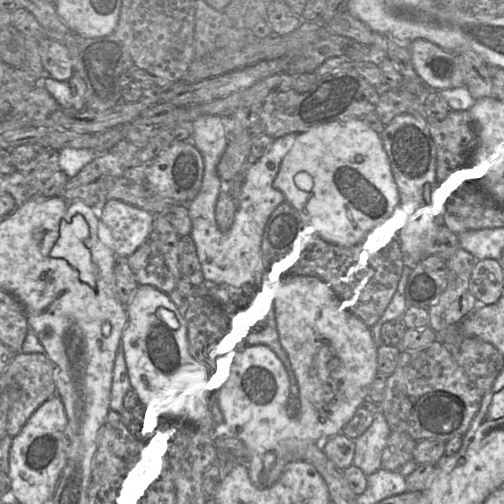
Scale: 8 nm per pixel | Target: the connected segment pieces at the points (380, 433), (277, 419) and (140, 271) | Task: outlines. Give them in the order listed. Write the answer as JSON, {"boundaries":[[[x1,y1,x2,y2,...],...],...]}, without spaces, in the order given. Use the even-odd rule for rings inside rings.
{"boundaries":[[[379,411,371,426,354,440,353,465,361,469,366,476,382,468,382,454,391,432,384,414]],[[272,274,270,301,279,343,287,354,298,383,300,418,292,419,287,415,289,377,282,362,265,344,247,343,235,354,217,384,217,400,224,424,231,435,240,439,248,448,251,455,248,465,249,477,257,488,273,485,289,462,301,460,302,451,309,445,315,444,323,437,333,437,341,433,359,405,367,399,370,384,378,372,377,346,367,325,345,308,320,279,302,275],[267,453,275,455,275,464,267,474,267,480,264,480,264,456]],[[155,216,153,229,146,242,130,257,128,262,141,287,152,287,170,294,177,289,182,278,178,243,180,236,163,216]]]}

